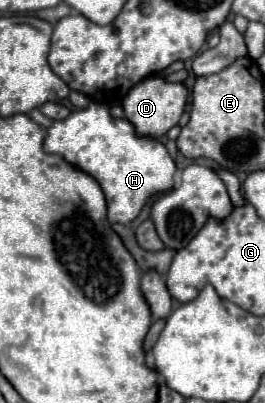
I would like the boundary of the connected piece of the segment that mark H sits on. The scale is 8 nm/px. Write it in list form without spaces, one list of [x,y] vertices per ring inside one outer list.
[[[91,103],[85,109],[73,111],[67,119],[61,121],[53,121],[47,127],[45,133],[45,141],[43,141],[43,149],[47,153],[55,153],[59,157],[63,157],[69,165],[81,169],[83,173],[91,175],[103,189],[105,199],[107,199],[107,219],[109,223],[131,223],[141,207],[147,203],[147,199],[155,193],[163,193],[169,191],[173,187],[173,175],[175,175],[175,161],[171,159],[169,151],[165,149],[163,143],[155,141],[155,139],[147,139],[147,137],[139,137],[133,129],[133,125],[127,119],[115,119],[109,113],[109,107],[103,103]]]

